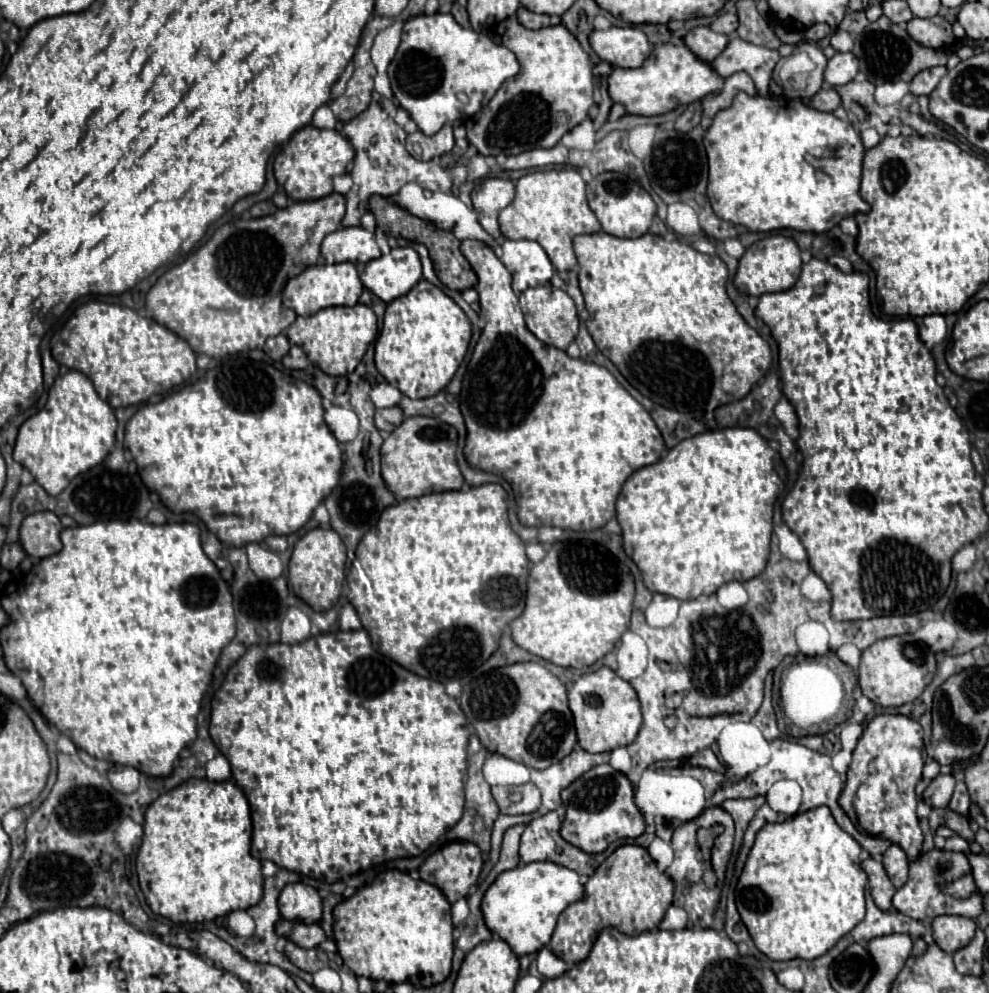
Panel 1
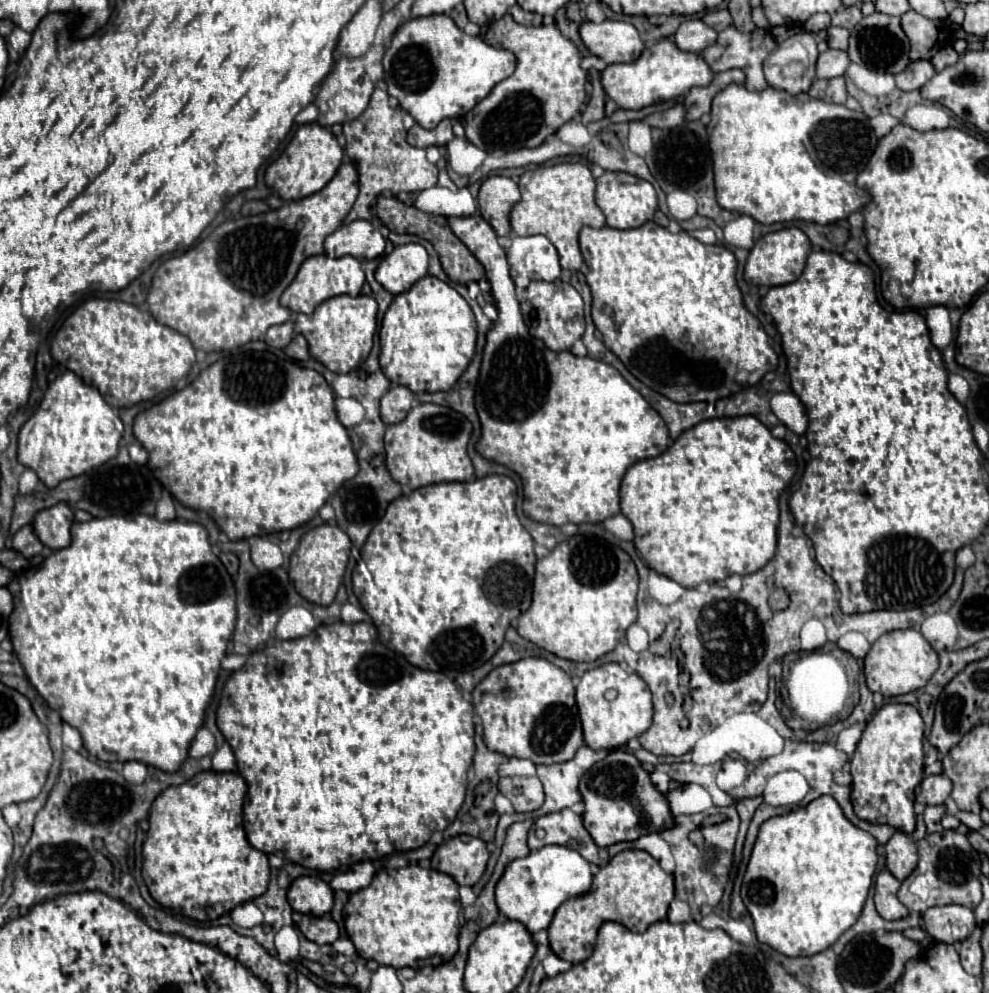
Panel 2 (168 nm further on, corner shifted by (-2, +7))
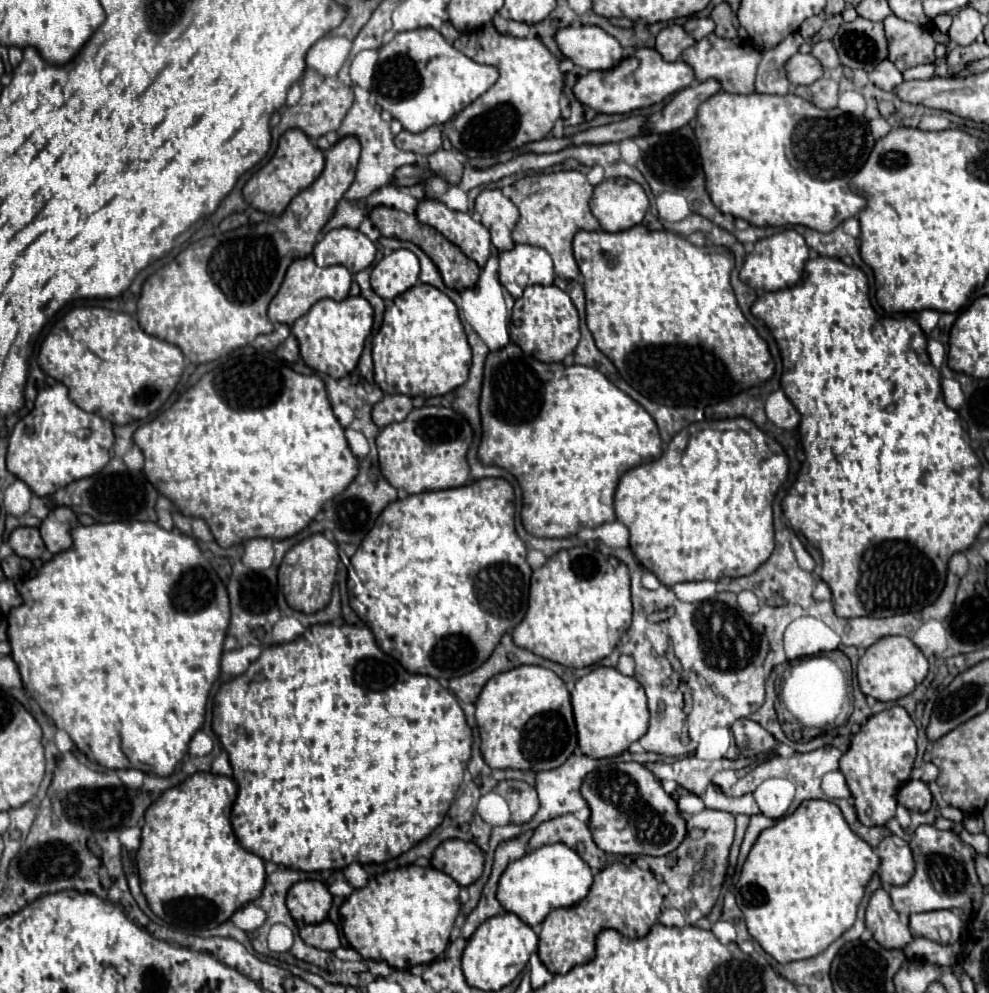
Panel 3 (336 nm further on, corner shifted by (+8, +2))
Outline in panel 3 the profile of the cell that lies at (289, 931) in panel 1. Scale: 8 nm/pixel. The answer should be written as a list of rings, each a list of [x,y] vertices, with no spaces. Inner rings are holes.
[[[324,920],[322,924],[308,924],[300,928],[300,938],[320,950],[336,950],[340,948],[340,936],[336,926],[330,920]]]

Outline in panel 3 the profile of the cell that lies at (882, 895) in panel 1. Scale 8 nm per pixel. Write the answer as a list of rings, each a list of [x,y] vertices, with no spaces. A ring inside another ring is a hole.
[[[884,888],[876,890],[870,898],[866,908],[866,928],[884,948],[904,950],[904,946],[914,938],[910,928],[900,922],[898,912],[892,908],[890,894]]]

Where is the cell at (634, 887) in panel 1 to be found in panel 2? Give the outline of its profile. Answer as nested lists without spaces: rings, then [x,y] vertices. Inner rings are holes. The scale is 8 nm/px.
[[[624,849],[594,875],[592,889],[588,893],[572,897],[558,907],[548,927],[550,947],[560,959],[582,963],[592,955],[596,933],[604,921],[620,921],[630,931],[646,931],[646,927],[666,917],[672,897],[674,877],[666,873],[650,853]]]

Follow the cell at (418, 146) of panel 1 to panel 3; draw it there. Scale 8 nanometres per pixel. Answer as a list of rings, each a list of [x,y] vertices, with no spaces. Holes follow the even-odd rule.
[[[430,126],[428,130],[420,132],[420,134],[412,134],[408,130],[402,130],[396,138],[394,144],[402,150],[410,150],[414,154],[422,154],[422,156],[430,156],[434,154],[440,146],[442,146],[442,138],[440,138],[440,130],[438,126]]]

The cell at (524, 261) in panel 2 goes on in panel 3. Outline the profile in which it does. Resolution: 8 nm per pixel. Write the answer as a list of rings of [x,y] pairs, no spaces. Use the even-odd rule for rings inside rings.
[[[516,244],[514,250],[500,252],[498,278],[512,298],[520,298],[522,288],[526,286],[532,284],[550,286],[554,282],[552,258],[544,248]]]

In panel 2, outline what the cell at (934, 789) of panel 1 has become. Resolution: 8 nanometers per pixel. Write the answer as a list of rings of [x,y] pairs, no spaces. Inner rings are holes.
[[[928,775],[920,783],[920,793],[926,805],[942,805],[952,793],[952,781],[946,775]]]

